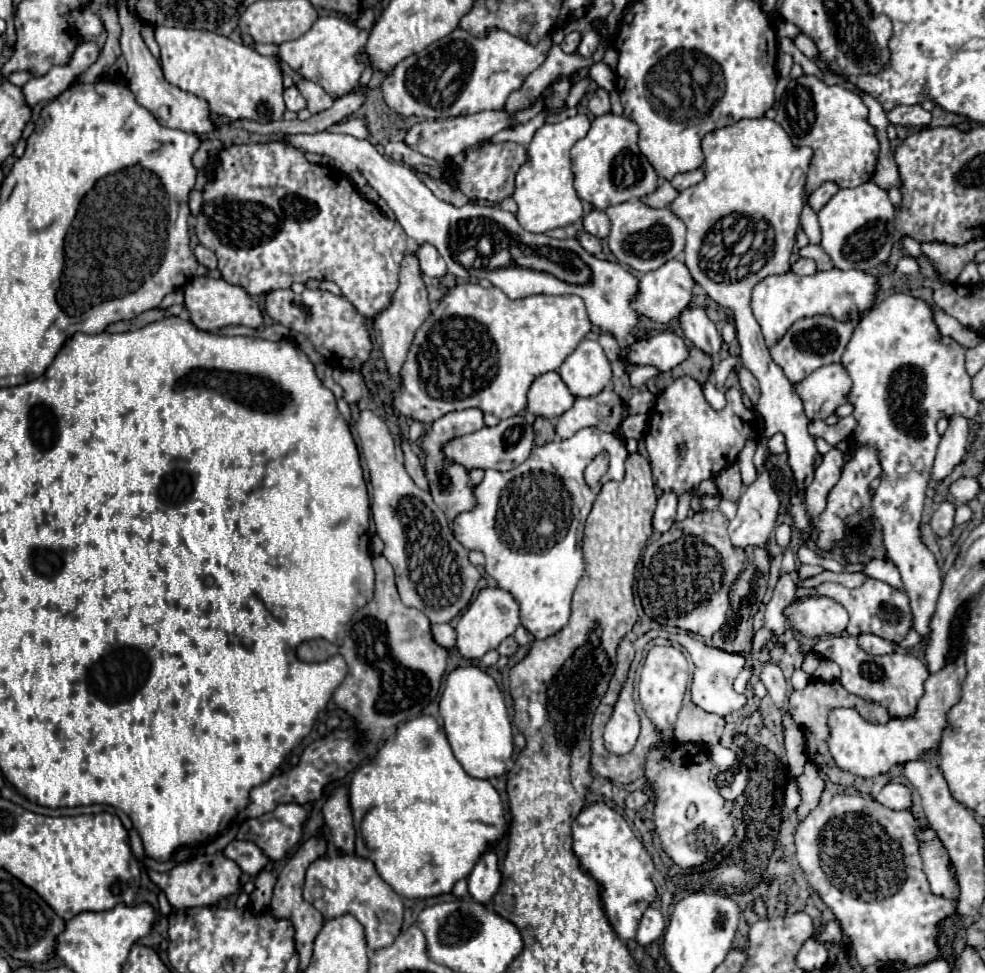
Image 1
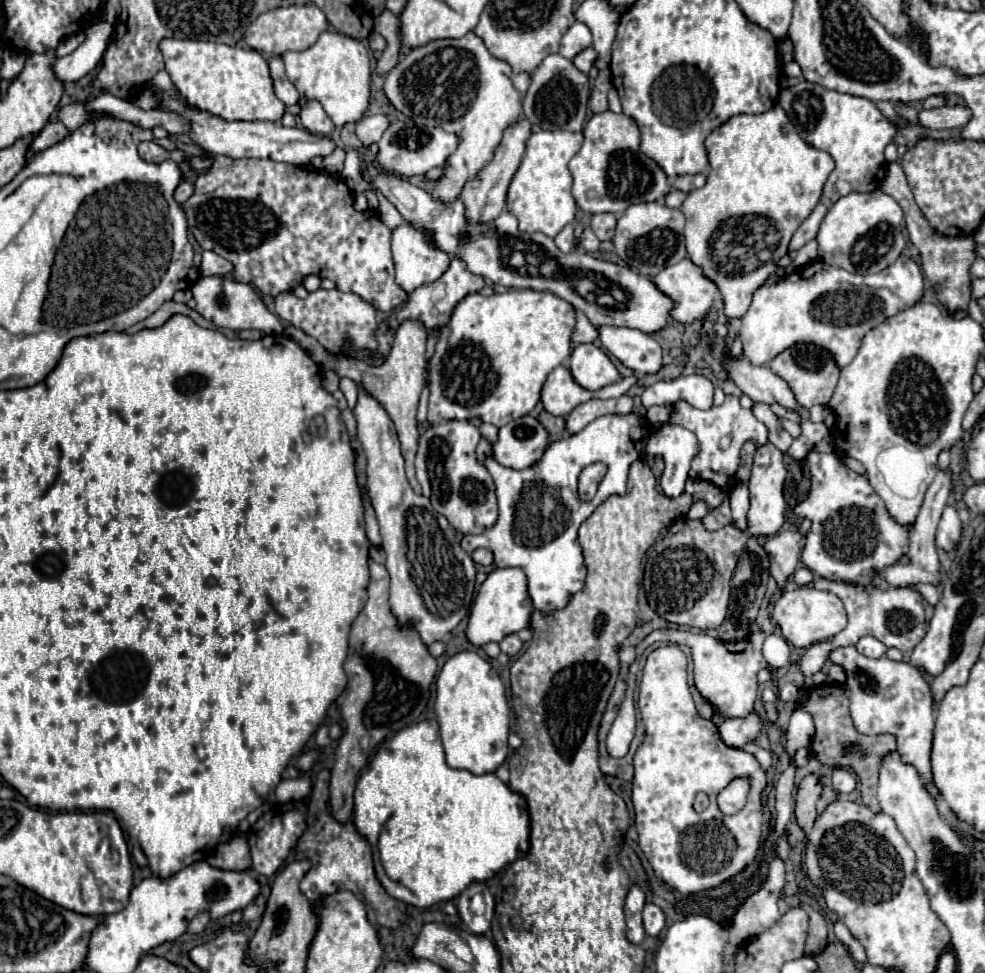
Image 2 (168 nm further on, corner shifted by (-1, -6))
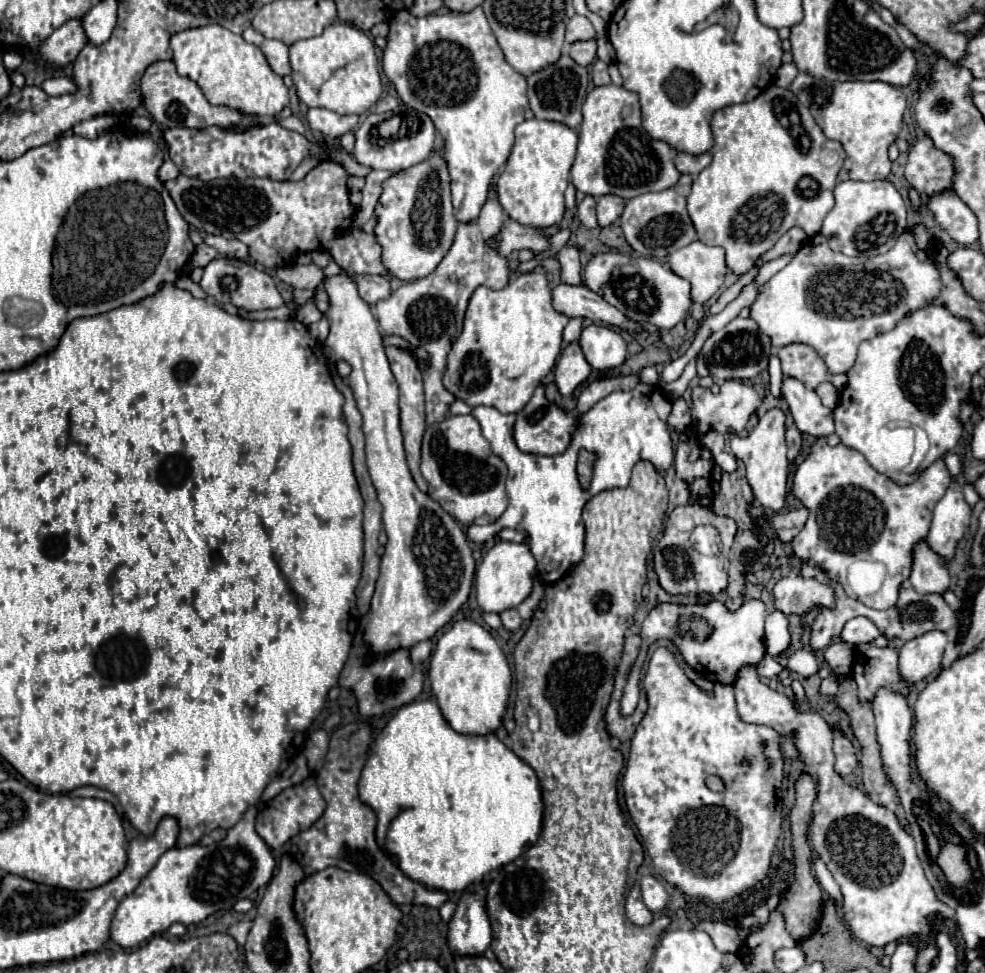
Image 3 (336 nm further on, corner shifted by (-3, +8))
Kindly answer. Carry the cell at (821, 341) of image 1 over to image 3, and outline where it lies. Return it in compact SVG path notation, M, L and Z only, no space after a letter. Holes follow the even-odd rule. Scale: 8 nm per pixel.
M808 344L782 346L778 348L778 358L782 362L784 376L792 376L804 382L804 386L810 390L818 388L822 382L830 382L836 388L842 388L846 384L846 376L828 372L828 366L824 360L820 360L820 354Z

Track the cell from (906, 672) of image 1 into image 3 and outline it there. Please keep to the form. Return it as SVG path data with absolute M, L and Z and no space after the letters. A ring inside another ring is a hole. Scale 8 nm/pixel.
M862 644L860 656L854 662L852 678L858 684L858 696L872 702L880 688L896 688L902 696L910 694L910 684L898 672L898 650L892 646L880 648L876 644Z

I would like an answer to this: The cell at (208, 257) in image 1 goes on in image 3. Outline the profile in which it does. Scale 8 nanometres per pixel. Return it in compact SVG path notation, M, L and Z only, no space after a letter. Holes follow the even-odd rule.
M206 236L204 242L212 246L224 258L238 258L238 260L248 258L248 248L240 240L226 240L222 236Z

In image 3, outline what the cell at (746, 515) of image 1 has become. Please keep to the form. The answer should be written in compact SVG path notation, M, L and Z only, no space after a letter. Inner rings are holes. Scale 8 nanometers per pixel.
M768 410L762 414L758 426L746 436L738 438L736 434L730 436L730 446L736 458L740 458L746 466L746 478L754 492L754 500L760 502L764 508L778 512L784 506L786 486L788 486L788 458L786 458L786 440L784 440L784 414L780 410Z

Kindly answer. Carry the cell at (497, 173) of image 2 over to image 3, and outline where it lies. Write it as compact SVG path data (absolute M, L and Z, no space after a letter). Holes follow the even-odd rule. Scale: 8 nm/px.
M492 184L490 186L490 194L488 194L488 200L484 202L484 206L482 206L482 210L480 210L480 216L476 218L476 220L472 220L472 222L466 222L466 224L458 224L458 232L456 232L456 240L454 240L454 244L452 244L452 248L450 248L450 252L444 256L444 260L438 264L438 268L432 272L432 274L428 274L428 276L424 276L424 278L418 278L418 280L414 280L414 282L406 282L406 284L402 284L396 292L392 292L388 298L384 298L384 300L380 300L376 306L374 306L374 314L376 314L376 320L378 320L378 324L380 324L380 328L382 328L382 332L384 334L396 334L396 336L402 336L402 338L406 338L410 344L414 344L414 346L422 346L426 352L428 352L428 356L430 356L430 366L428 368L424 368L422 364L420 364L420 368L422 368L422 374L424 374L424 390L426 390L426 422L428 424L432 424L432 422L440 422L440 420L444 420L446 418L446 412L448 412L448 408L450 408L450 404L454 402L454 396L442 386L442 372L444 372L444 368L446 368L446 354L450 352L450 344L456 340L456 336L462 332L462 320L464 320L464 312L466 312L466 306L468 306L468 300L470 300L470 296L472 296L472 292L474 292L474 288L478 288L478 286L488 286L488 288L492 288L492 290L500 290L500 288L504 288L506 284L508 284L508 276L510 276L510 270L508 270L508 260L506 258L500 258L492 248L488 248L486 246L486 240L488 238L494 238L496 234L498 234L498 230L500 230L500 224L502 224L502 220L504 220L504 208L500 208L500 202L498 202L498 198L496 198L496 186Z

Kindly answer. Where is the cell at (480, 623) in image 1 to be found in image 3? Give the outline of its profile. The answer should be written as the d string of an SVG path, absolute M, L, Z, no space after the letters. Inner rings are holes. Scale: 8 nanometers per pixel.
M498 540L482 558L476 570L476 600L482 612L502 614L508 608L518 608L534 588L536 560L526 544Z

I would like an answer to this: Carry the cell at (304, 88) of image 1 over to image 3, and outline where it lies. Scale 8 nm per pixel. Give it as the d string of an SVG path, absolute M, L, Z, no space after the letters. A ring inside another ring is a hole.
M308 108L306 120L314 132L320 132L320 134L324 134L324 138L334 140L334 138L354 130L360 116L356 116L356 114L340 116L332 110L326 110L326 108Z

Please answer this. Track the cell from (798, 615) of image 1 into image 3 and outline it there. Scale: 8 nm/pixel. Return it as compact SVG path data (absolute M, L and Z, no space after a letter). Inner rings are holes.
M800 574L780 578L774 586L774 606L786 616L798 614L802 618L814 608L832 610L836 606L834 588Z

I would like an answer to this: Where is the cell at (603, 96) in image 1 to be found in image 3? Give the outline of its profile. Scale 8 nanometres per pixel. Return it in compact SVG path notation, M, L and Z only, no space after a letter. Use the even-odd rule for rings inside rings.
M596 60L592 66L592 80L596 86L606 86L610 82L608 76L608 64L604 64L602 60Z

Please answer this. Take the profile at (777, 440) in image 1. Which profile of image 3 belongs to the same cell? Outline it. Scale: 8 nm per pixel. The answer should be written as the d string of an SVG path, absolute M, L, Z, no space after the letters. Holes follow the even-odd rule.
M796 378L782 380L782 396L786 398L794 424L800 432L810 436L830 436L834 434L832 410L826 408L814 390L808 390Z

